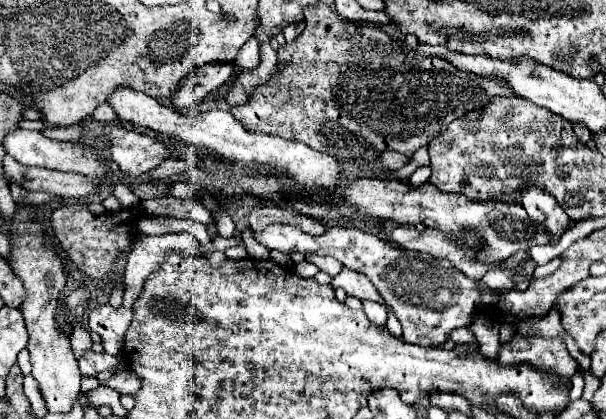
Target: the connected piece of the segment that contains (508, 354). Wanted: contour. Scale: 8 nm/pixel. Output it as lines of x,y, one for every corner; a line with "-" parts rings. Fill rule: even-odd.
513,336
509,342
501,344
497,360
499,364
521,364
527,360
529,364
539,364
539,368
563,372
567,380
577,372
577,360
569,354
565,340
559,336

